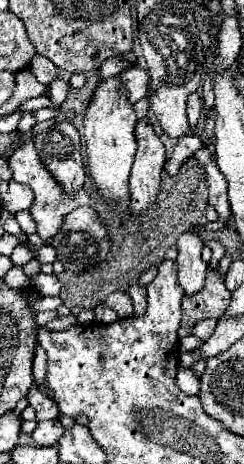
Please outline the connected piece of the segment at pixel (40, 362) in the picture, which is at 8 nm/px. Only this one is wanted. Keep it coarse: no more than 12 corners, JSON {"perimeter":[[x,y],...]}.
{"perimeter":[[37,343],[33,357],[33,381],[37,389],[51,397],[47,387],[47,355]]}

